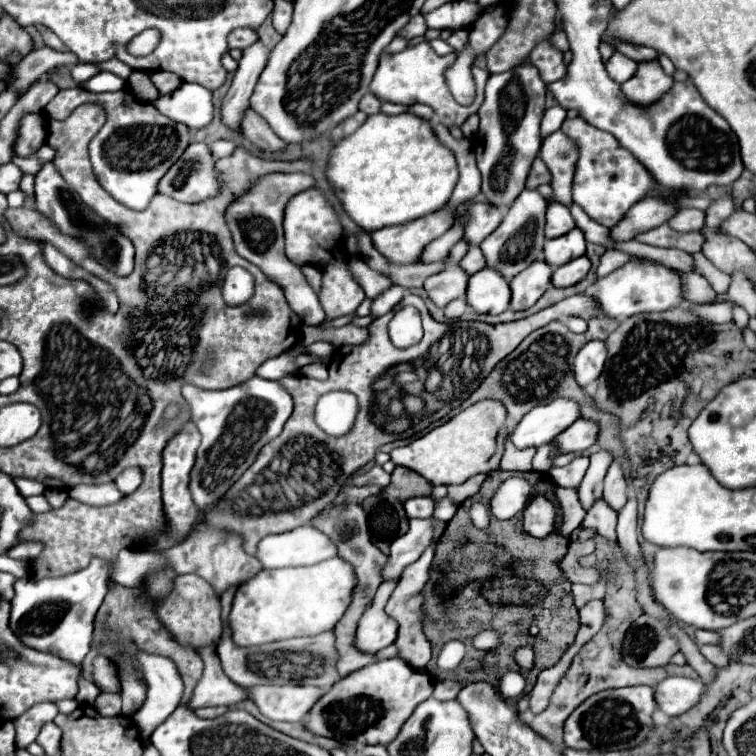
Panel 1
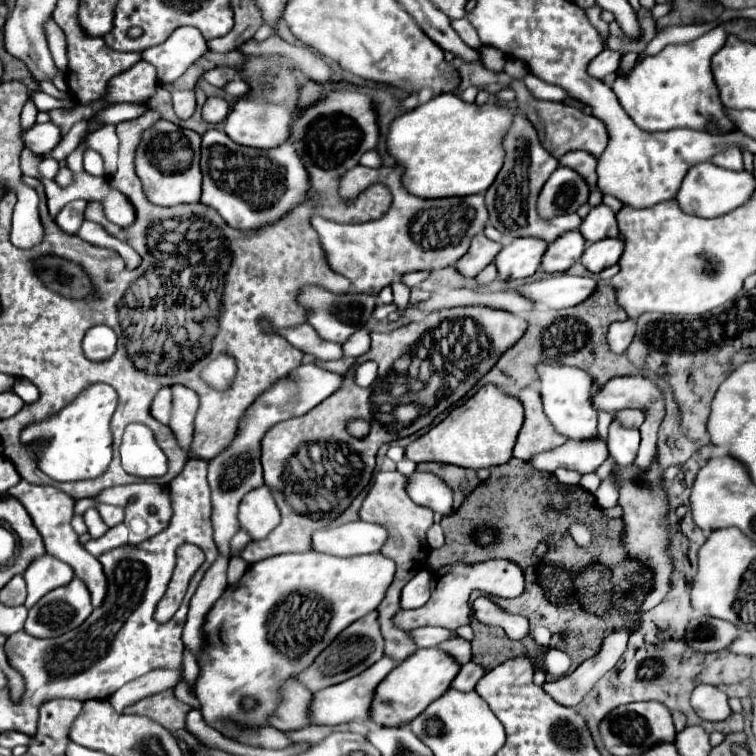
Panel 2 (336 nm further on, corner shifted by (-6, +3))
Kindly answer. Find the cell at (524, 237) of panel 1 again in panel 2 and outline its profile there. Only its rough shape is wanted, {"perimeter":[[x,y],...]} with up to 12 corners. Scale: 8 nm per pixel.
{"perimeter":[[558,166],[538,196],[544,220],[576,212],[590,188]]}

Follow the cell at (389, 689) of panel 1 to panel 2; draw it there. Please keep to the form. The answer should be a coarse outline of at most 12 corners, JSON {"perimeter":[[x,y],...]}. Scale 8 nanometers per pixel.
{"perimeter":[[416,650],[374,690],[378,726],[408,724],[442,696],[460,664]]}

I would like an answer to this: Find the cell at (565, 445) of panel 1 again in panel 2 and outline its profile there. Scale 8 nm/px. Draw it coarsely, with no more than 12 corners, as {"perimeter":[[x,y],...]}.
{"perimeter":[[620,410],[614,414],[624,428],[638,428],[644,422],[640,410]]}

